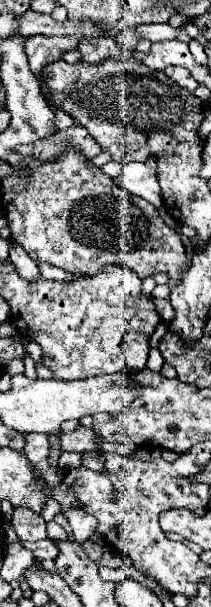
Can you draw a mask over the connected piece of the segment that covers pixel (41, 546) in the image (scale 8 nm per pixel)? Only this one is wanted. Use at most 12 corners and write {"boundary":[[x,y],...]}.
{"boundary":[[51,539],[21,541],[37,561],[55,559],[59,549]]}

